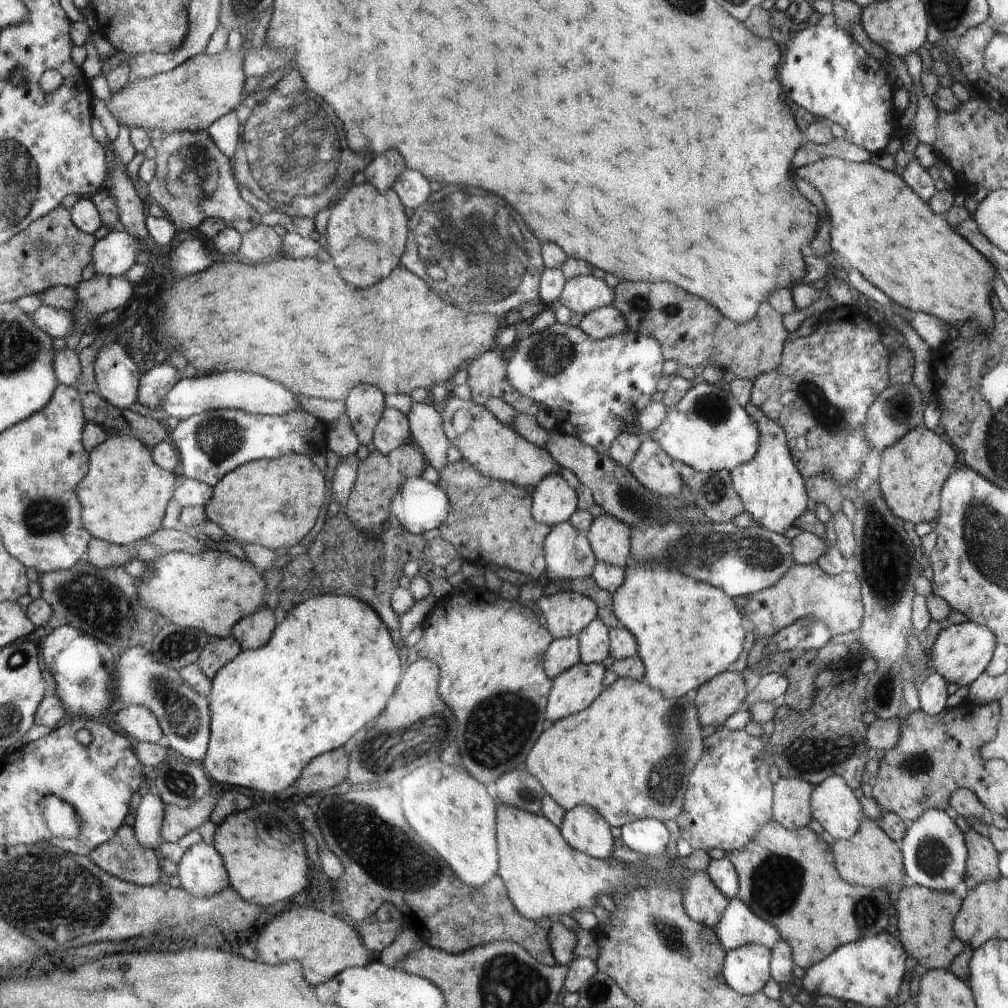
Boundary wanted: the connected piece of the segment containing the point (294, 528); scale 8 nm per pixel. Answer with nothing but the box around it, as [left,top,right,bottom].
[204,453,328,553]

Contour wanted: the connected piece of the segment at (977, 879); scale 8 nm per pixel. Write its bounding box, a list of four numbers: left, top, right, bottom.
[963,828,1000,889]

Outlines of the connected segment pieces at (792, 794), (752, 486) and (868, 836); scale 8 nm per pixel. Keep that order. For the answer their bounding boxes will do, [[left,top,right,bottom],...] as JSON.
[[773,777,813,830],[731,402,809,535],[831,818,906,889]]

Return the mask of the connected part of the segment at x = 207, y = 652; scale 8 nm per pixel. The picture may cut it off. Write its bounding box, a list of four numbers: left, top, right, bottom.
[199,635,241,678]

